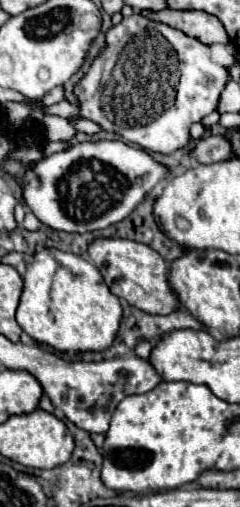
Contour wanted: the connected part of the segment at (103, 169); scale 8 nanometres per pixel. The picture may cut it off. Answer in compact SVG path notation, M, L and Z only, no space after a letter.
M121 141L79 143L67 151L53 153L49 157L43 157L39 163L35 163L25 175L23 197L27 207L37 215L37 219L43 225L65 233L89 233L89 231L105 229L125 219L137 207L137 203L143 201L145 193L151 187L155 187L159 181L163 181L167 175L169 175L167 167L155 163L149 157L149 153L143 149L129 147Z

